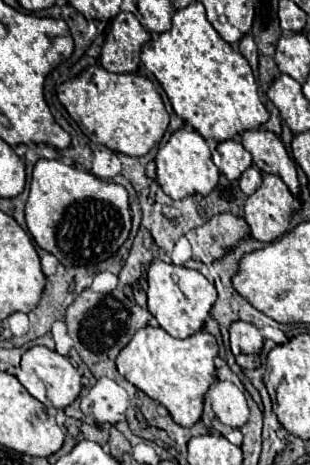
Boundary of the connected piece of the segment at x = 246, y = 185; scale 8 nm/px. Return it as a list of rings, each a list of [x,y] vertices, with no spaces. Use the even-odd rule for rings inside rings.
[[[251,165],[251,167],[239,177],[239,187],[241,187],[241,191],[243,191],[245,195],[253,195],[253,193],[261,187],[261,183],[263,183],[263,175],[261,175],[261,171],[259,171],[255,165]]]

